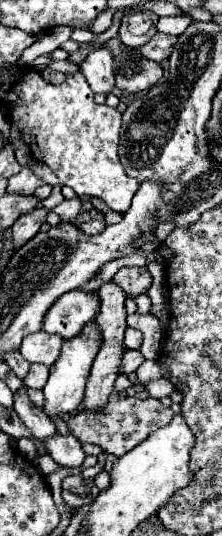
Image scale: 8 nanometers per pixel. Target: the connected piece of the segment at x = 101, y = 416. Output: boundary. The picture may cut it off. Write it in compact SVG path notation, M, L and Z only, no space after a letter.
M117 391L111 393L111 399L103 411L97 413L77 413L71 419L67 419L67 425L71 433L81 441L81 443L95 443L103 451L113 453L117 457L123 457L129 453L133 447L137 447L141 441L149 437L155 429L167 425L173 417L173 411L165 407L159 399L135 399L135 397L121 397Z

